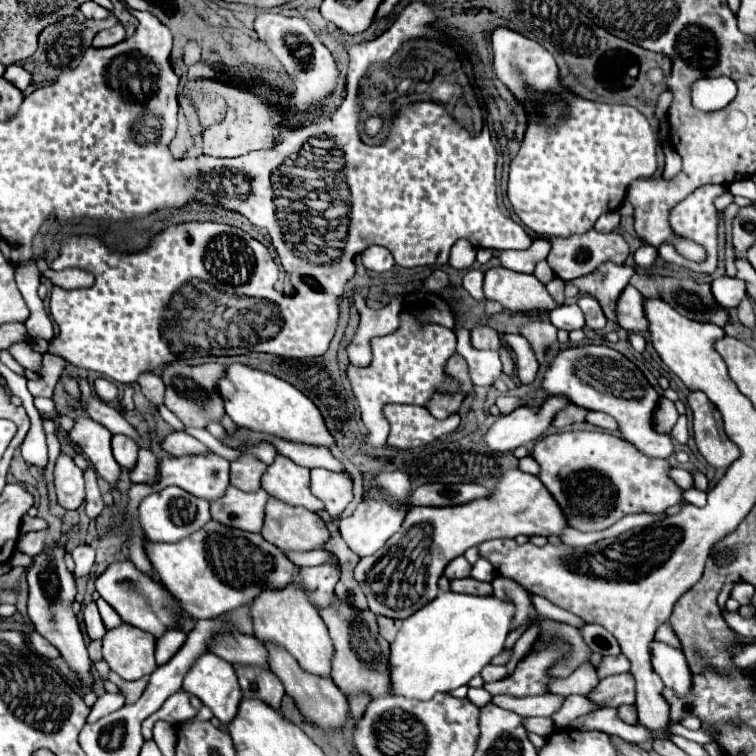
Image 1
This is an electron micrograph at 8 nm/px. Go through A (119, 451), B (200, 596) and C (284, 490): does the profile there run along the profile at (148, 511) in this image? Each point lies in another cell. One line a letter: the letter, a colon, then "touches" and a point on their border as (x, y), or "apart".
A: apart
B: touches (179, 539)
C: apart

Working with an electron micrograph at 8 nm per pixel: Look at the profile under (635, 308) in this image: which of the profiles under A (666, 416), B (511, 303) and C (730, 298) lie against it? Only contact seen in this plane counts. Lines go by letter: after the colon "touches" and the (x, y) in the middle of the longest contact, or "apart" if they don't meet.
A: apart
B: apart
C: apart

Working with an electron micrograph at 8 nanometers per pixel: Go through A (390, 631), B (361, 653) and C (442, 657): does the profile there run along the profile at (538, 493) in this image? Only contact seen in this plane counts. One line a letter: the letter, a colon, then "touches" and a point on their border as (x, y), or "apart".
A: touches (390, 617)
B: touches (371, 611)
C: touches (422, 607)

